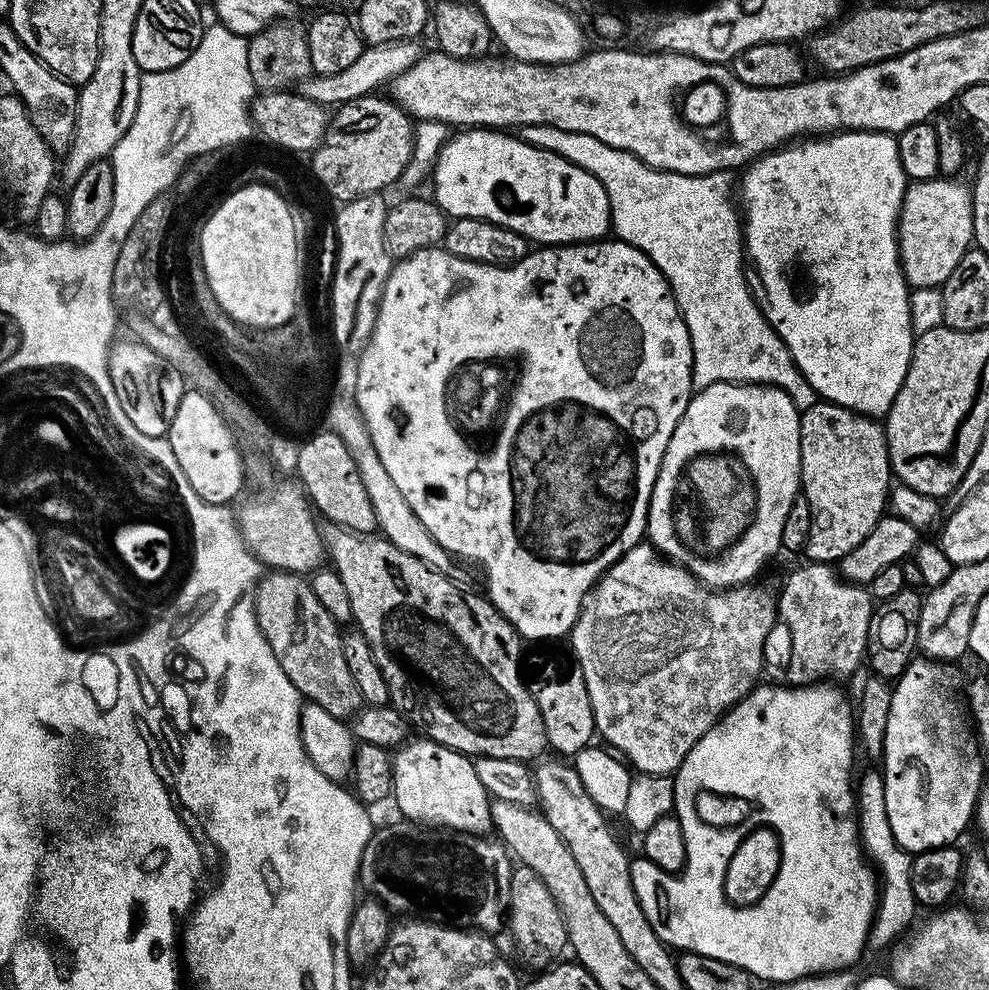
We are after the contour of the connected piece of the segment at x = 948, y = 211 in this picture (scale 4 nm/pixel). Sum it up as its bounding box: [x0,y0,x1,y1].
[898,178,973,288]

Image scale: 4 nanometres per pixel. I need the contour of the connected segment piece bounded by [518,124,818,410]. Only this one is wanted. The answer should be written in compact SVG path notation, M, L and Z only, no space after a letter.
M545 124L521 128L519 129L518 135L527 144L533 144L535 148L545 148L548 152L553 152L562 158L566 158L569 163L576 164L582 170L594 174L598 178L598 182L602 182L602 186L610 198L610 210L612 211L611 231L619 239L625 240L630 246L634 246L638 250L642 250L642 254L646 254L652 259L654 266L658 266L658 270L666 278L666 282L676 299L678 310L684 315L684 321L690 330L690 342L692 343L693 389L699 390L711 384L770 384L773 388L782 388L786 394L790 394L790 398L796 403L797 408L801 410L818 403L816 392L810 386L810 382L806 382L806 378L798 370L798 366L794 362L790 350L782 342L782 338L778 338L778 334L770 326L770 322L766 322L762 310L758 307L756 299L752 296L752 289L748 286L742 216L738 211L737 201L734 199L734 184L728 181L728 178L730 178L728 172L711 172L709 176L683 176L677 172L662 172L658 168L651 168L649 164L642 163L634 153L623 152L614 146L606 146L606 142L598 142L598 138L590 138L590 134L578 134L570 130L558 130L554 126L546 126Z

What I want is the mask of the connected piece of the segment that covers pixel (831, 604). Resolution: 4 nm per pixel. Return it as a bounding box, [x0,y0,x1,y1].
[778,562,874,686]

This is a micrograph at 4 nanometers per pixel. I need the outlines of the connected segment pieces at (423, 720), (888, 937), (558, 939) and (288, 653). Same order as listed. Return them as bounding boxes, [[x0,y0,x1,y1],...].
[[320,522,548,762],[857,770,918,946],[506,863,569,970],[256,571,360,718]]

